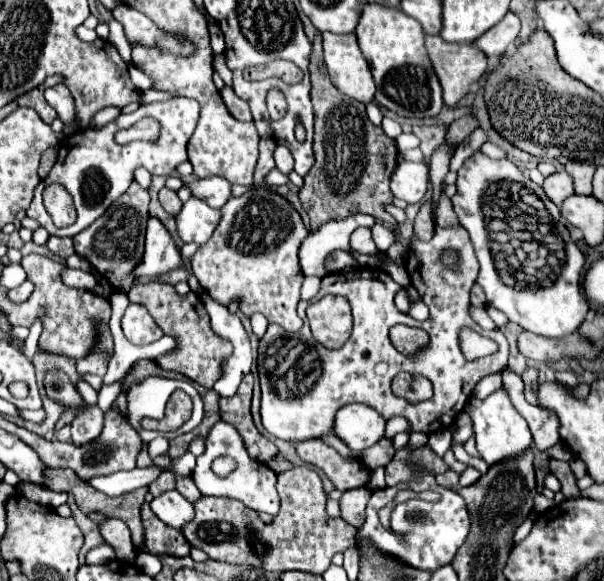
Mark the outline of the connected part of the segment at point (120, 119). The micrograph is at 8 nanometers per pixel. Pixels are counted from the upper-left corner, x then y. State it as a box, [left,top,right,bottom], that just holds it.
[27,98,199,236]

